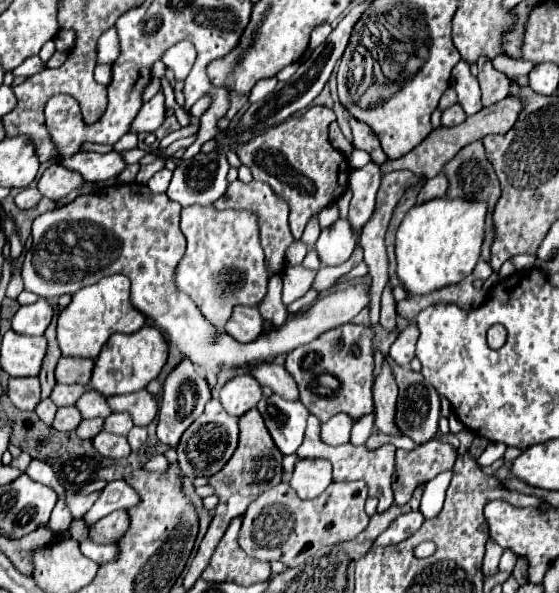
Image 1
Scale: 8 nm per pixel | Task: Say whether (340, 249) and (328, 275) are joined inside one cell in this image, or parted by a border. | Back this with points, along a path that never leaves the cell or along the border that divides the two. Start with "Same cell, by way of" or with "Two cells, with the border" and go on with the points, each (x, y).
Two cells, with the border (322, 265), (342, 265), (352, 257), (352, 254), (354, 253), (356, 246), (359, 245)

